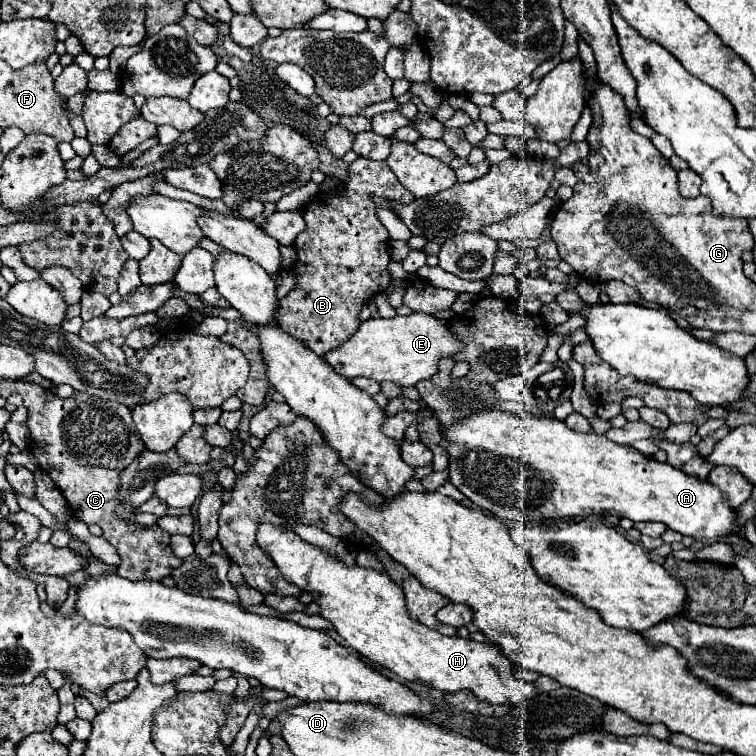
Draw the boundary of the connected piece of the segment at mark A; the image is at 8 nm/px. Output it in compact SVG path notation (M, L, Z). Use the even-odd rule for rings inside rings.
M502 410L470 414L454 428L444 430L446 450L450 454L450 482L476 506L492 512L498 518L514 522L538 522L544 518L572 518L590 514L612 514L618 518L630 518L632 522L662 522L670 530L676 530L694 540L716 540L726 534L736 534L738 518L726 496L710 484L674 468L666 462L658 462L652 456L644 456L632 446L622 446L606 436L588 432L580 434L570 430L558 418L510 414Z

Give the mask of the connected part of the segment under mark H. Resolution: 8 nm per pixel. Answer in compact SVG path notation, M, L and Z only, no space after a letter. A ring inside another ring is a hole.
M260 524L258 544L270 554L270 558L274 560L274 564L278 566L278 570L282 572L282 576L286 580L290 580L298 588L302 588L306 592L312 592L316 596L316 602L322 608L322 616L328 618L334 624L336 632L346 640L346 644L350 648L354 648L360 656L368 658L370 662L388 668L398 678L410 680L410 682L422 682L422 684L426 684L430 688L436 688L440 692L470 690L474 696L478 696L478 700L484 700L484 702L490 702L490 704L514 706L514 704L528 702L528 700L532 700L534 696L540 694L534 682L520 680L514 674L512 662L500 652L500 648L496 644L464 640L460 636L444 636L438 630L426 628L420 622L412 620L410 614L408 614L406 602L404 602L402 588L398 584L394 584L388 578L388 574L368 570L368 568L360 568L360 566L348 568L344 562L338 562L336 558L328 556L318 546L312 546L312 544L304 542L292 530L280 530L280 528L274 528L272 524Z

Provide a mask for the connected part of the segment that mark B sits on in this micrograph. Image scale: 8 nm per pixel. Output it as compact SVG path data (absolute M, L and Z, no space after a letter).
M358 158L350 164L348 184L344 184L340 194L330 196L318 192L302 210L306 230L293 244L298 252L294 266L298 286L280 300L278 324L286 334L322 358L342 346L358 330L362 304L386 292L392 282L386 270L390 262L388 232L376 218L376 202L372 196L400 204L414 200L412 192L406 192L406 188L398 184L398 178L390 172L386 162Z

